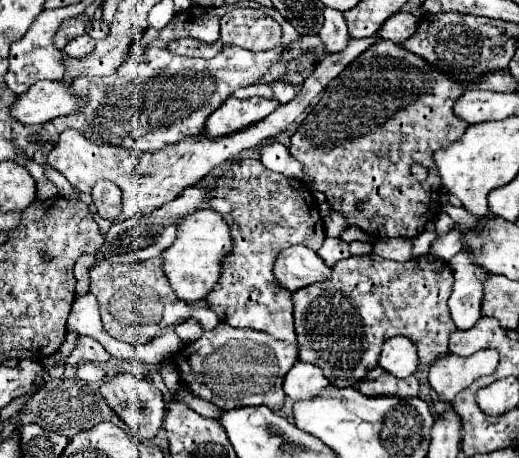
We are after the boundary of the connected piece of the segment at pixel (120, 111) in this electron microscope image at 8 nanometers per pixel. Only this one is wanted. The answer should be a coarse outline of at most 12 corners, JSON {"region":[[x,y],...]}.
{"region":[[156,41],[114,75],[74,79],[86,99],[62,129],[140,151],[200,135],[210,113],[256,83],[282,45],[226,47],[208,61]]}

